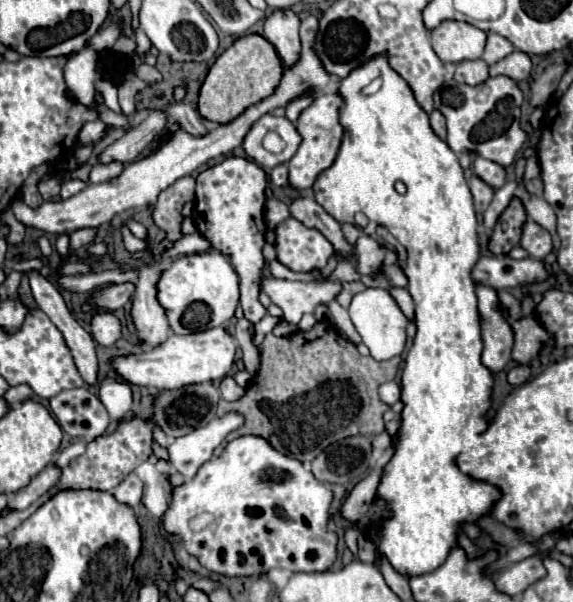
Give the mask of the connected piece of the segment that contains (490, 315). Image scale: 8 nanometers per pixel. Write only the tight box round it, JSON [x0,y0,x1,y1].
[477,285,513,373]

